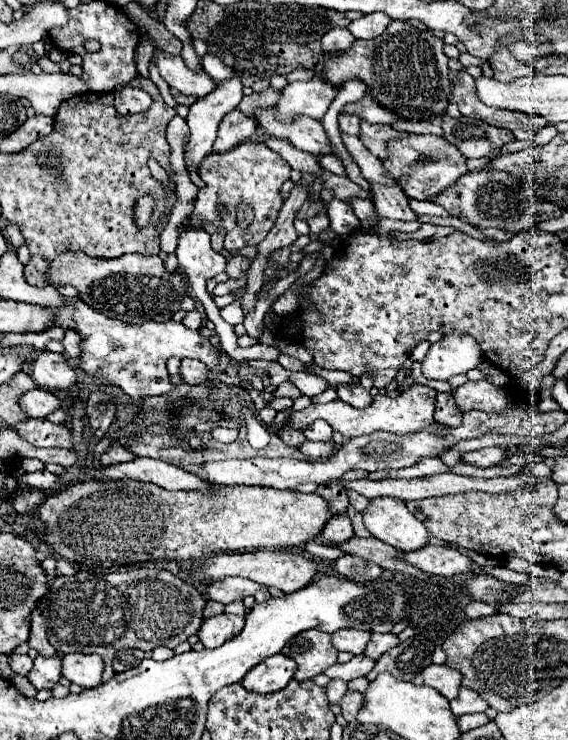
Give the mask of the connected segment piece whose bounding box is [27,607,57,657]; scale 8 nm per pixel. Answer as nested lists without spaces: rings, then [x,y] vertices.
[[[35,607],[33,611],[31,611],[31,633],[29,633],[29,647],[33,647],[33,649],[37,649],[39,653],[43,653],[43,655],[47,655],[47,657],[51,657],[51,655],[55,655],[57,651],[49,645],[49,641],[47,641],[47,633],[45,633],[45,619],[43,619],[43,615],[39,613],[39,609]]]

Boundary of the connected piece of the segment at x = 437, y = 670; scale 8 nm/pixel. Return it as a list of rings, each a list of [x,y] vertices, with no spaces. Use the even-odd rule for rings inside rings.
[[[429,665],[413,679],[413,683],[415,685],[429,685],[451,701],[459,693],[461,673],[457,669],[447,667],[447,665]]]

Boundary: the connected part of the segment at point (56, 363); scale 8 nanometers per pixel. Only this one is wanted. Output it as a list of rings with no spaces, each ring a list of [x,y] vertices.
[[[41,351],[35,361],[31,361],[31,377],[43,389],[67,389],[75,385],[77,373],[69,367],[63,355]]]

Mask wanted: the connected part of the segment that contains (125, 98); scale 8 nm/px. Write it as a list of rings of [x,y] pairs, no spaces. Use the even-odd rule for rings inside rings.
[[[123,87],[115,93],[115,109],[121,115],[143,113],[151,105],[151,97],[139,87]]]

